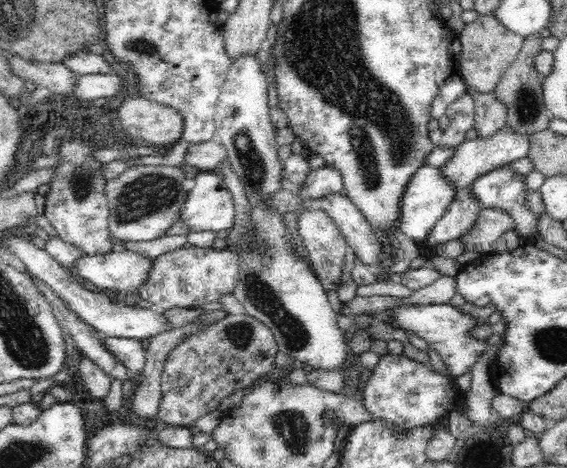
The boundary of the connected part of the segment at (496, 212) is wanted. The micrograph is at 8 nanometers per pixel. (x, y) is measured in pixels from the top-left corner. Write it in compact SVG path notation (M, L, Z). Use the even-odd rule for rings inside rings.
M485 208L479 212L471 232L461 236L459 242L463 244L464 252L490 254L496 248L497 239L513 229L515 224L509 213L497 208Z

